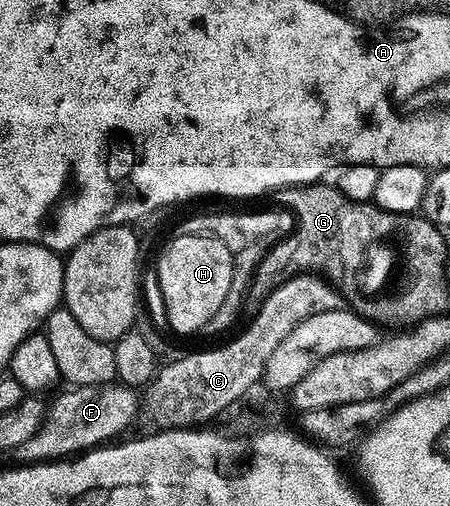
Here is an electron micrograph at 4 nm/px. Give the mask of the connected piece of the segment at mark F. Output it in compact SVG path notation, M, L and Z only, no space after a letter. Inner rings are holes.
M118 381L93 385L72 386L54 402L51 401L47 417L41 429L29 441L25 441L21 453L29 461L50 461L74 457L114 440L139 415L139 399L136 388L126 387ZM115 435L115 436L114 436Z

